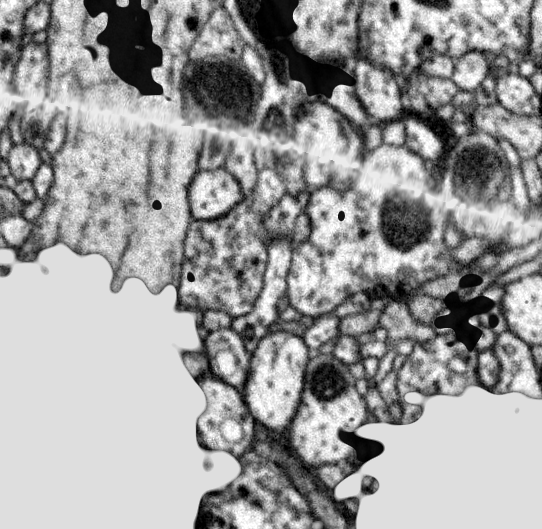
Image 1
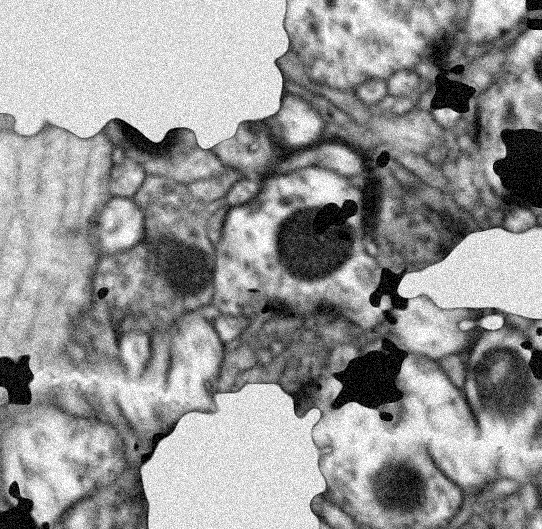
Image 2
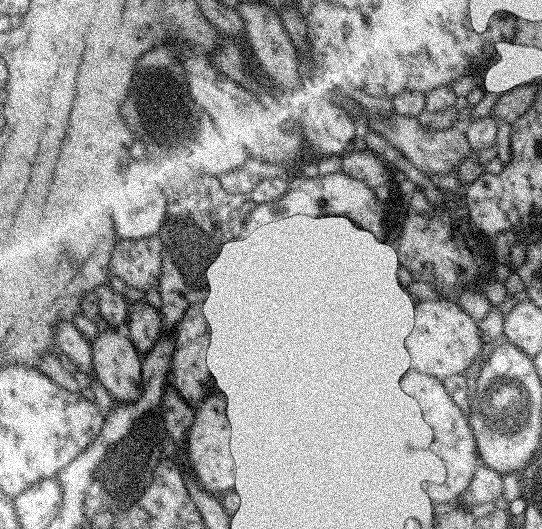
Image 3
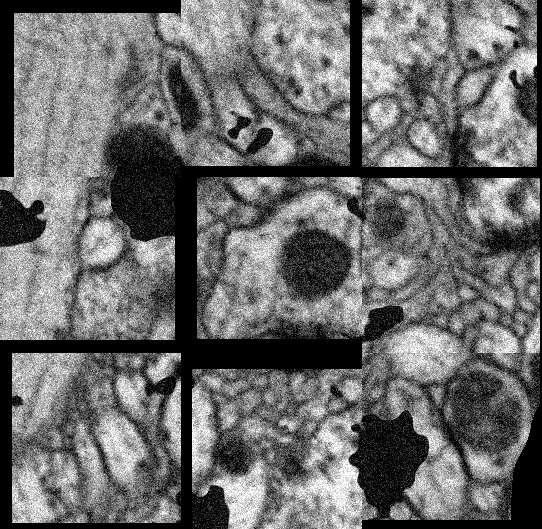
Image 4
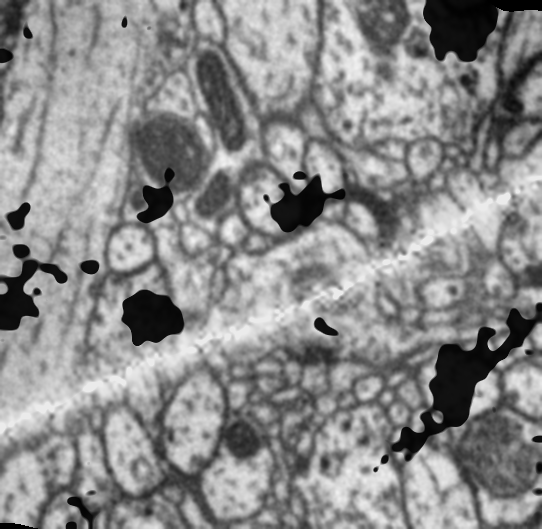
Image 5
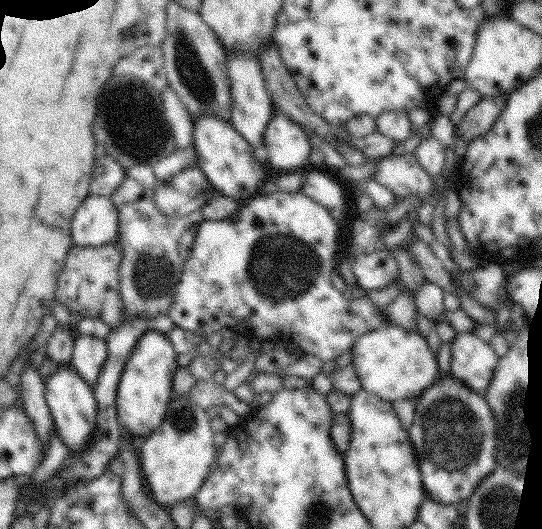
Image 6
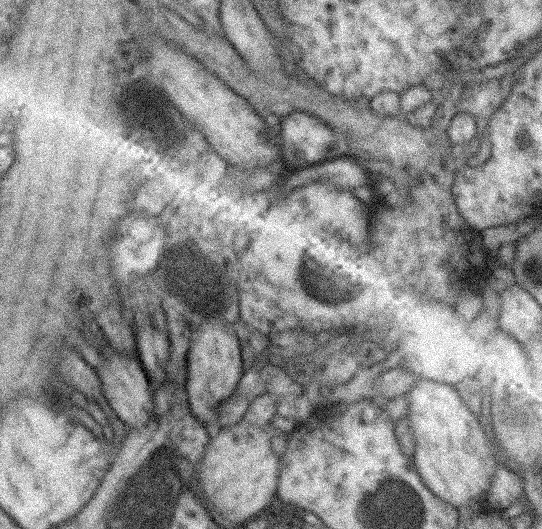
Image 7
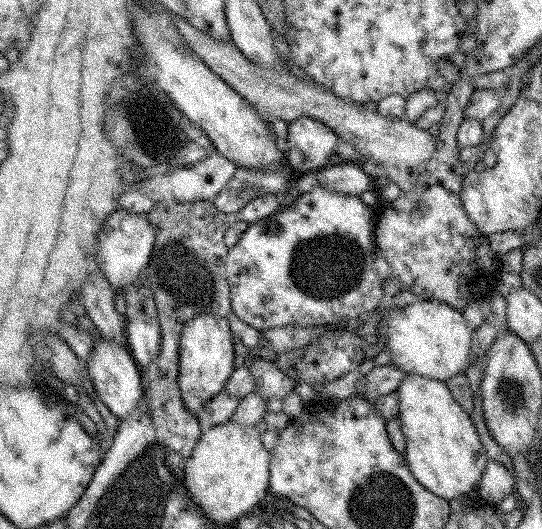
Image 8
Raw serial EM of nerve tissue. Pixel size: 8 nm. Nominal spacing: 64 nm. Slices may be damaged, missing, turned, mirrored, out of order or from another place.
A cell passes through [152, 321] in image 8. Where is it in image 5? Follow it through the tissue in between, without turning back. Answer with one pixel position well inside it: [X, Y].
[143, 382]

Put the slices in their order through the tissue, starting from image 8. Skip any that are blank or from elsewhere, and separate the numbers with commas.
8, 7, 3, 2, 6, 4, 5, 1

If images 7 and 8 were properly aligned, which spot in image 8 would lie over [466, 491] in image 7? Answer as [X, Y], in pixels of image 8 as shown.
[458, 486]

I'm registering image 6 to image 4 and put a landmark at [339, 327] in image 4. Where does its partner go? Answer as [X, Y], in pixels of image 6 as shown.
[300, 333]

